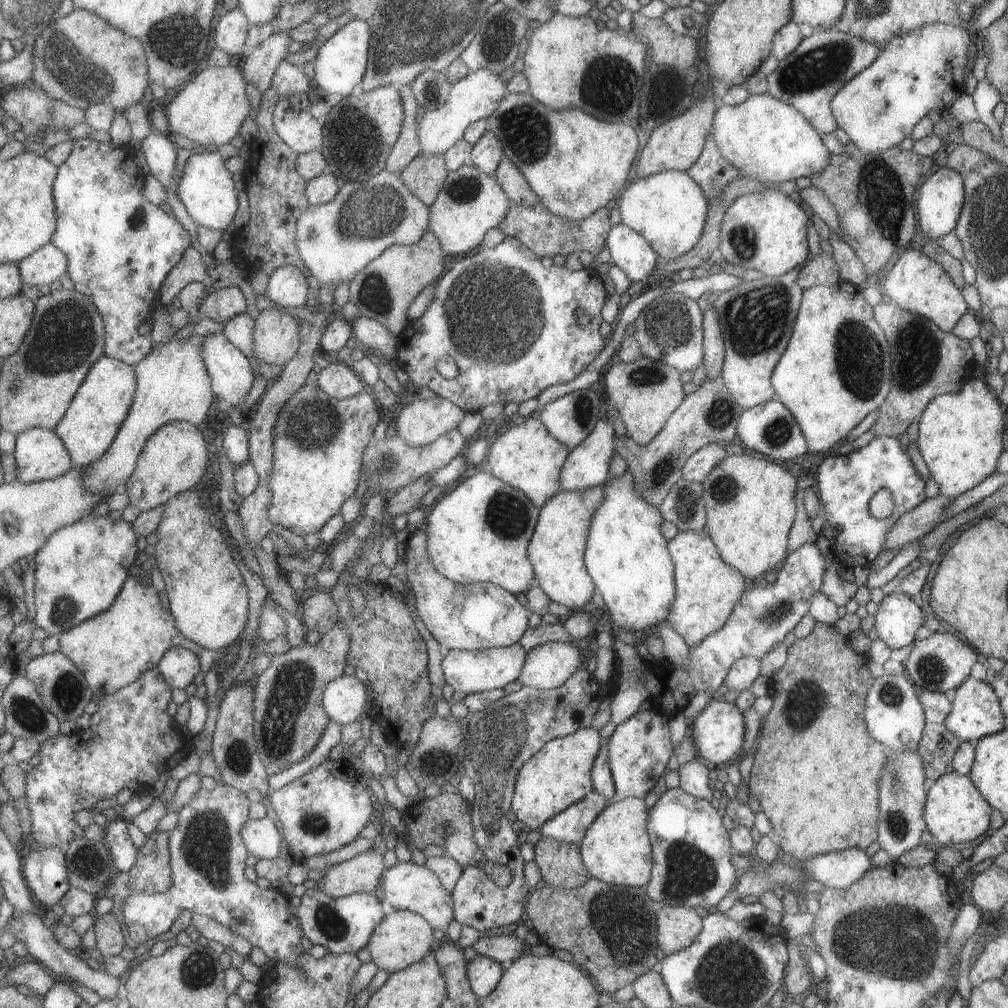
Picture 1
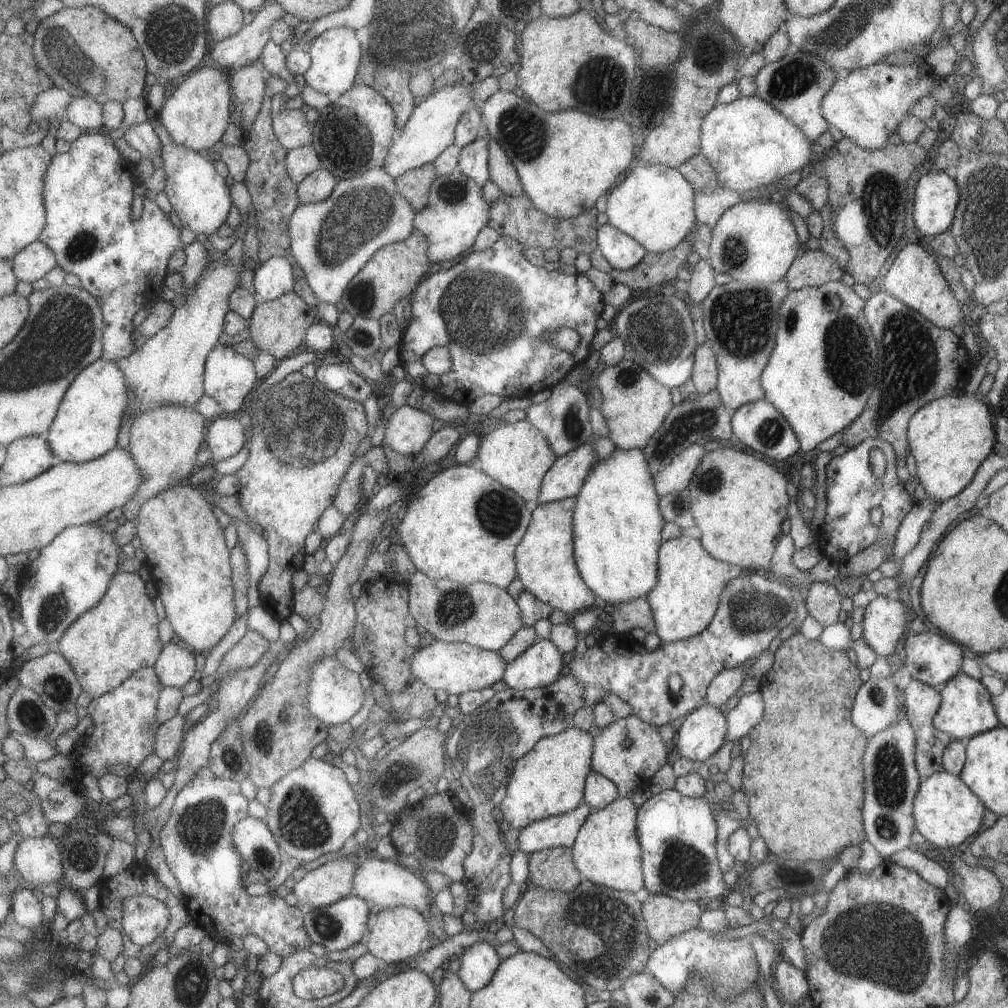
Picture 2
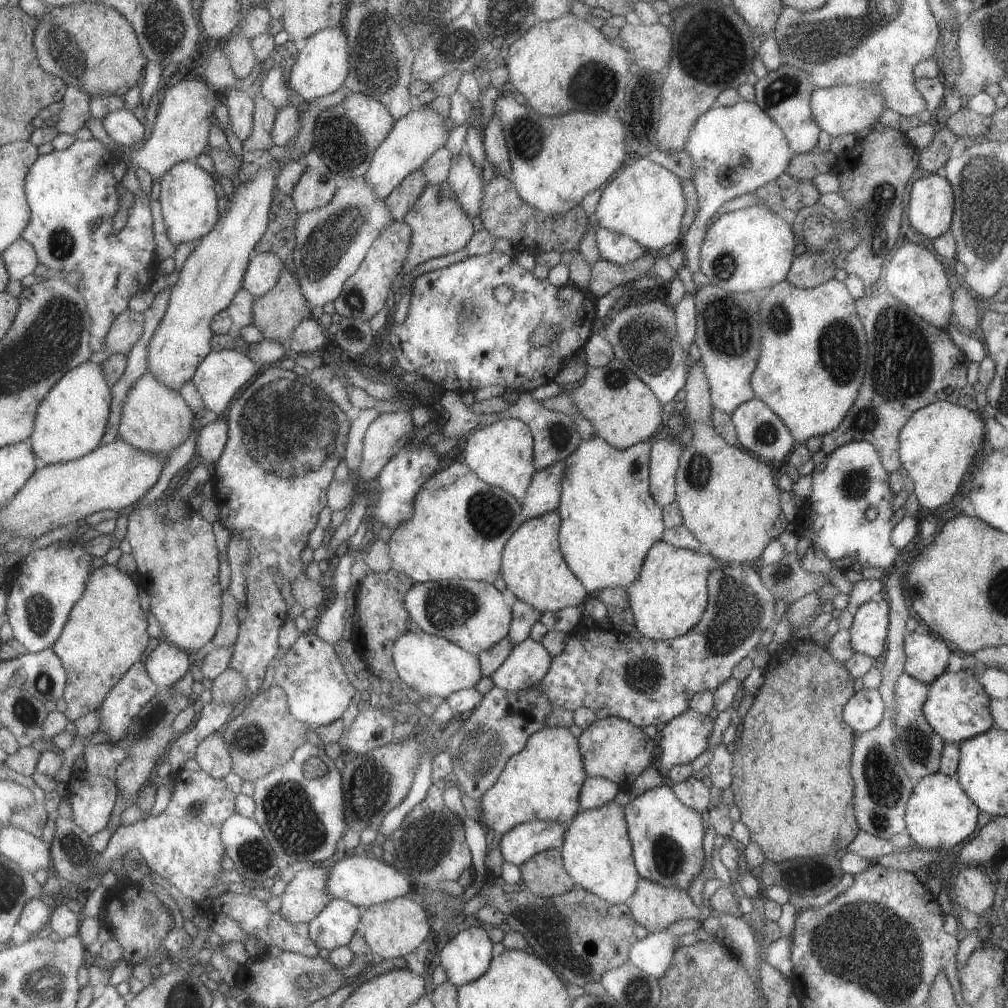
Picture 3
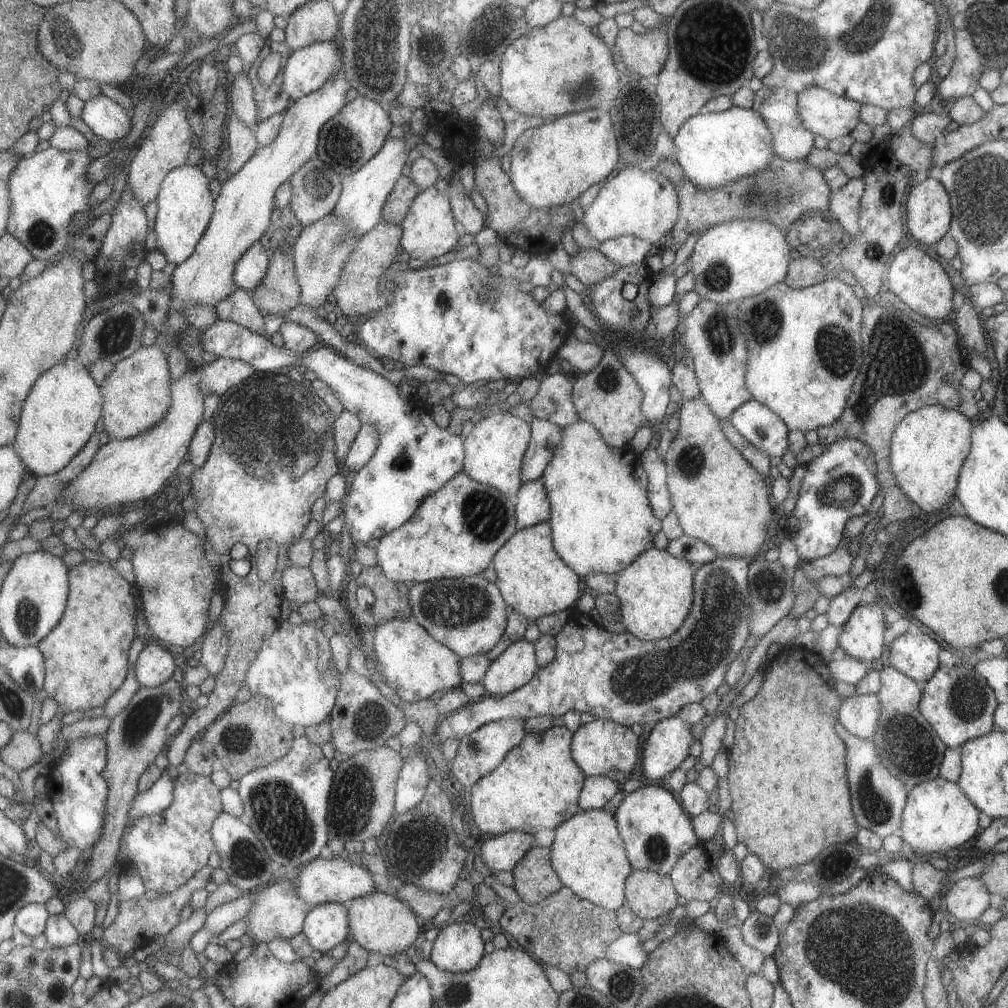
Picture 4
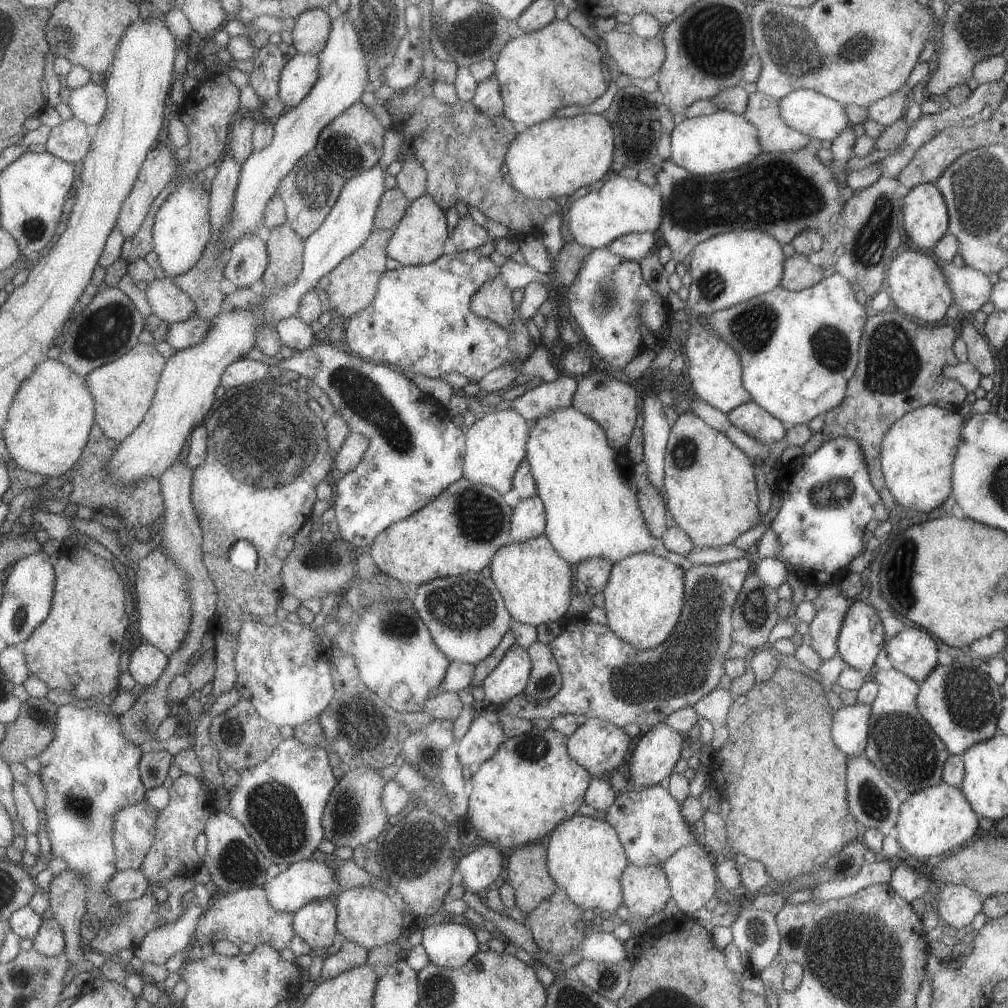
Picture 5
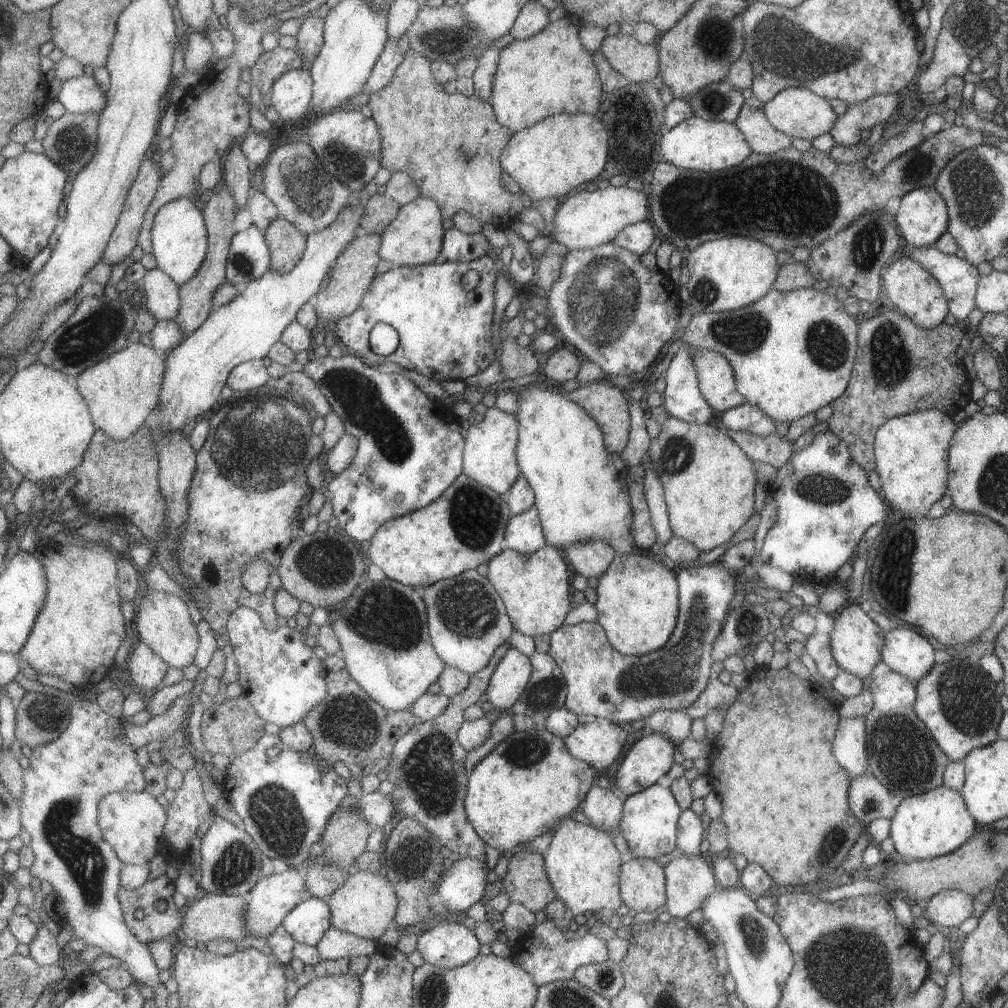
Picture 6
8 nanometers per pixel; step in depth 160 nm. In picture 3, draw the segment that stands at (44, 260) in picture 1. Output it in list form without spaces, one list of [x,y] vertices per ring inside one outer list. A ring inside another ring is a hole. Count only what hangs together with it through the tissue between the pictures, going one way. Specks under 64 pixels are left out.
[[[23,237],[16,240],[2,255],[12,280],[27,278],[41,263],[35,246]]]

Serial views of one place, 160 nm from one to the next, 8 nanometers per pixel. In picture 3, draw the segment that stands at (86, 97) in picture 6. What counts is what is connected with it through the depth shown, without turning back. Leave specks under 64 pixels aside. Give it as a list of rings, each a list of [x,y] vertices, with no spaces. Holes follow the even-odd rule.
[[[127,108],[108,114],[103,126],[115,142],[125,147],[140,145],[148,137],[145,123]]]

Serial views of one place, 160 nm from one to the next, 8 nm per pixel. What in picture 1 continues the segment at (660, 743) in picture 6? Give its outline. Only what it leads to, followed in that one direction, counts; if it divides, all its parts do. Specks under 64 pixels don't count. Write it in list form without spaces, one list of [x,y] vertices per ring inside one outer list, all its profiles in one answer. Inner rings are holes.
[[[712,699],[689,724],[689,736],[694,742],[696,754],[710,767],[726,767],[742,757],[744,718],[742,712],[731,702]]]

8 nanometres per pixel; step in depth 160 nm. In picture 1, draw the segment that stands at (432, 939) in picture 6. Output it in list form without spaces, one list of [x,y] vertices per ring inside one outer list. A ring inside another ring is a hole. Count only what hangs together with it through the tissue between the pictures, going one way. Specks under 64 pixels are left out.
[[[479,954],[466,964],[468,983],[479,1000],[486,997],[496,987],[502,972],[496,960]]]

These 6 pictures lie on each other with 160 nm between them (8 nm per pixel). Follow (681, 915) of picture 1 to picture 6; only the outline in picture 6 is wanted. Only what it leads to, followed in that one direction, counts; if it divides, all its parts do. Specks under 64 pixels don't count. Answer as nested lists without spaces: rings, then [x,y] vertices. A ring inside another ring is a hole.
[[[623,859],[618,876],[619,894],[631,914],[663,906],[665,885],[664,868],[654,859]]]

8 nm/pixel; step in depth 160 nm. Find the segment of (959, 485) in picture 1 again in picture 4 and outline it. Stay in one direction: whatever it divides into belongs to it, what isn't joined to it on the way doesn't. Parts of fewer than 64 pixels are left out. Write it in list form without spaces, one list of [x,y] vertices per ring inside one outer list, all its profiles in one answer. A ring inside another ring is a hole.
[[[927,405],[906,414],[890,436],[888,456],[897,486],[923,512],[935,512],[955,498],[961,465],[970,449],[971,419],[957,409]]]

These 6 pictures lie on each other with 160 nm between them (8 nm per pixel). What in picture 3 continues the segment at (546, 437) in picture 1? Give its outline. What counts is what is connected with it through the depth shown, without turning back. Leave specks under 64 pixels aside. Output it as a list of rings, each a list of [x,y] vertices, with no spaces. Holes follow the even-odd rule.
[[[496,417],[494,420],[486,420],[481,428],[477,428],[475,434],[461,440],[461,461],[464,462],[483,482],[506,490],[520,503],[525,496],[528,484],[535,474],[533,439],[529,427],[518,418]]]

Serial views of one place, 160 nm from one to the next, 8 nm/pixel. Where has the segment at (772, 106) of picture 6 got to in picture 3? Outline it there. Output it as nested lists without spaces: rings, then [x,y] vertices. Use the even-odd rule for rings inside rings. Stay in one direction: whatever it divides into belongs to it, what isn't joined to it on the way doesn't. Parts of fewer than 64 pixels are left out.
[[[853,83],[834,87],[817,87],[811,93],[810,111],[817,126],[835,137],[838,134],[854,134],[856,137],[873,132],[871,126],[878,121],[885,103],[879,91],[865,83]]]

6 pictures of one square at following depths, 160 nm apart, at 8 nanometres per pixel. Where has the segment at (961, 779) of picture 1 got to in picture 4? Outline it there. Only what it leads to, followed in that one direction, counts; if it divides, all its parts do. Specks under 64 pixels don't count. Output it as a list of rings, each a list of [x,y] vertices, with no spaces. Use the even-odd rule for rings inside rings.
[[[937,775],[931,780],[916,784],[906,793],[906,803],[902,810],[902,819],[898,834],[903,840],[905,847],[909,847],[912,857],[921,857],[939,854],[943,855],[951,848],[961,846],[963,842],[969,840],[977,832],[978,808],[963,794],[959,785],[941,778]]]

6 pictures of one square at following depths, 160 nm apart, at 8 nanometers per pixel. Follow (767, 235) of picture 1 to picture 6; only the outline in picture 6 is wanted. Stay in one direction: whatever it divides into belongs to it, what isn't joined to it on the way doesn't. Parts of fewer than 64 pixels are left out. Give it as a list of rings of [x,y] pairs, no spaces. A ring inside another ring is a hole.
[[[726,236],[705,241],[684,255],[689,279],[682,289],[683,305],[676,322],[681,331],[695,311],[730,311],[759,300],[771,290],[779,268],[776,252],[770,246],[746,236]]]

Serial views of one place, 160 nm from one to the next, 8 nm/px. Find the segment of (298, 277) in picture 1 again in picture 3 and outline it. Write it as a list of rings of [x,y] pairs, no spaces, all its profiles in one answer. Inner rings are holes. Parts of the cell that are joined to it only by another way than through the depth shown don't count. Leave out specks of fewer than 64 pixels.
[[[258,253],[250,262],[244,280],[245,288],[249,289],[254,297],[265,296],[279,284],[285,266],[284,260],[277,253]]]

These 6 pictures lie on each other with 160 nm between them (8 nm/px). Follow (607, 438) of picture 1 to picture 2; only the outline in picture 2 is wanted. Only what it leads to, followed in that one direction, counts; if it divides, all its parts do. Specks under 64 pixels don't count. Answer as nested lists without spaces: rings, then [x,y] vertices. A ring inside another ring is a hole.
[[[591,438],[585,444],[558,456],[542,478],[537,504],[575,497],[597,459]]]

